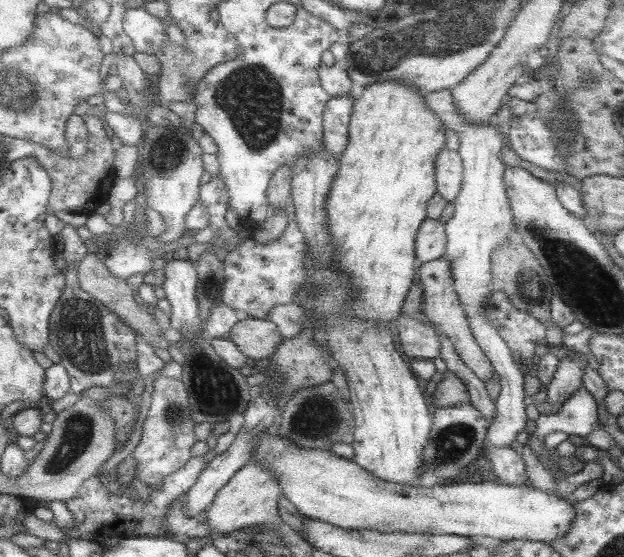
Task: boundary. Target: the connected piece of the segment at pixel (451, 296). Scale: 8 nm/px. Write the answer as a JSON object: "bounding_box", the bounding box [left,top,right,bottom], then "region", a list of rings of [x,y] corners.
{"bounding_box":[419,259,495,381],"region":[[[439,259],[439,261],[429,261],[429,263],[421,263],[419,265],[419,281],[423,281],[423,295],[425,295],[425,315],[433,321],[433,325],[443,333],[449,335],[449,339],[455,343],[459,355],[463,357],[463,361],[473,369],[473,373],[481,379],[481,381],[489,381],[495,371],[491,367],[491,361],[485,357],[485,353],[479,347],[479,341],[473,335],[471,329],[471,321],[467,317],[465,305],[459,301],[457,295],[457,285],[455,285],[455,277],[453,277],[453,267],[447,259]]]}

